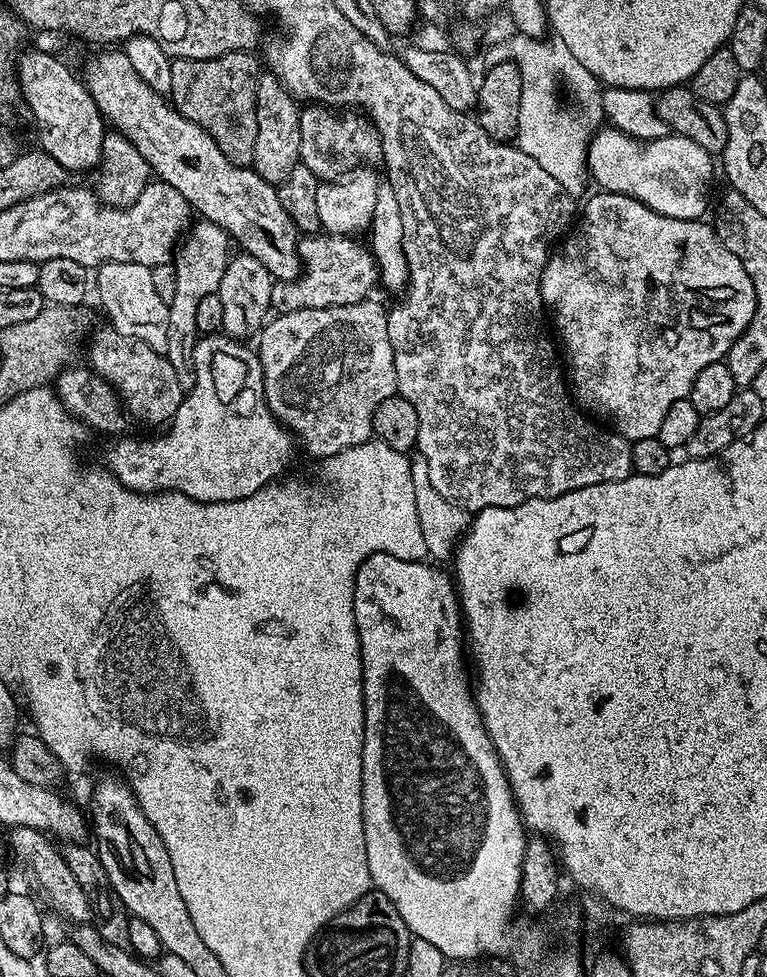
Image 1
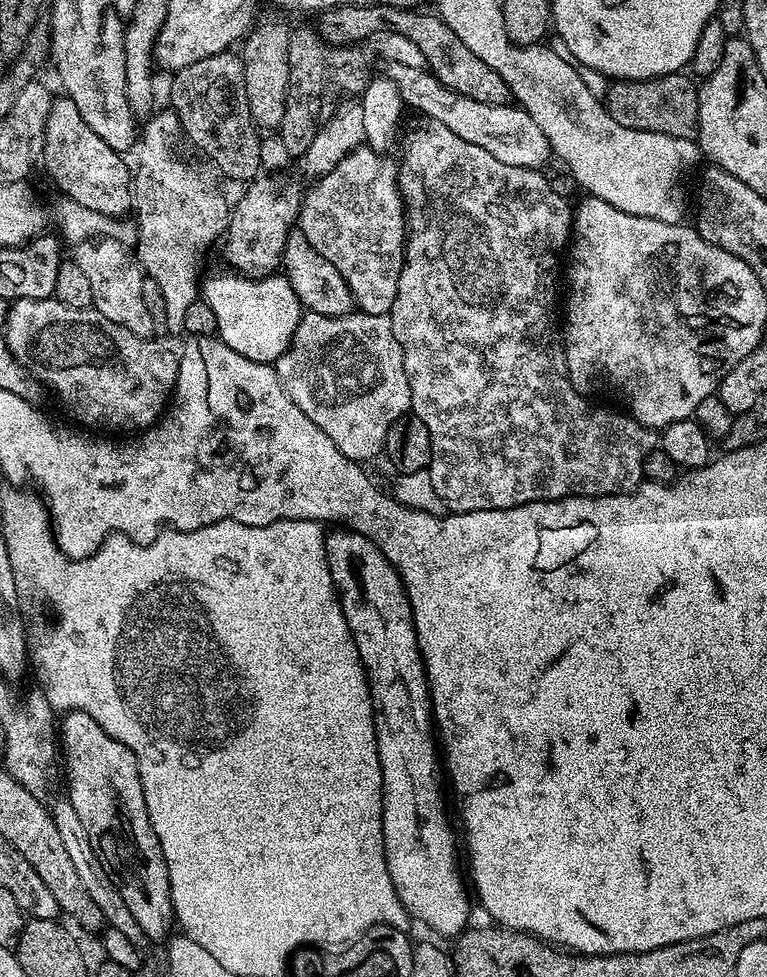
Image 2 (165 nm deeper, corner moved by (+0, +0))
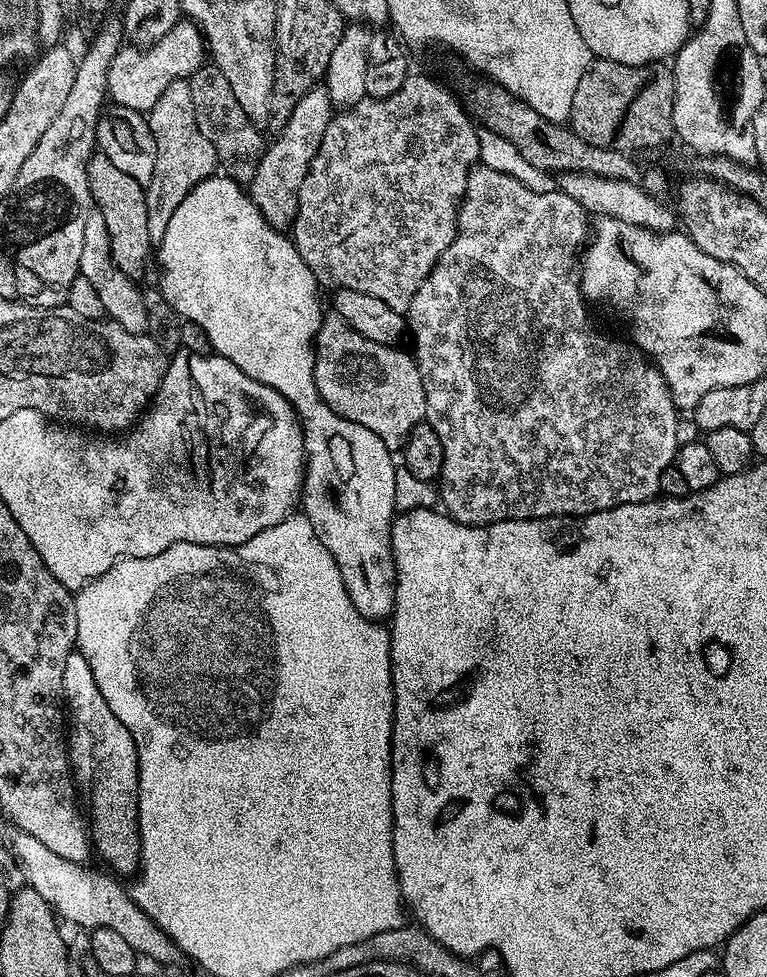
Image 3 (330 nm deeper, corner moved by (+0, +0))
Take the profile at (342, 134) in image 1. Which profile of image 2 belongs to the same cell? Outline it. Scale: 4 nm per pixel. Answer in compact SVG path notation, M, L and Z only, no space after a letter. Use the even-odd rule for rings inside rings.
M313 27L294 28L289 33L287 64L290 66L286 113L278 135L293 158L302 158L310 148L322 122L322 110L341 99L344 92L363 95L372 77L370 62L361 45L328 44Z

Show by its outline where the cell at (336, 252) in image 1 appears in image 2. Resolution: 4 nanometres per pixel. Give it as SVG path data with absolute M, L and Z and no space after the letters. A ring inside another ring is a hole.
M361 146L352 152L348 152L346 158L342 158L342 162L338 162L334 166L334 170L330 170L326 175L319 177L313 183L316 185L309 192L307 189L303 193L302 203L300 205L300 219L298 221L299 231L303 232L304 237L310 242L310 246L314 246L314 250L318 250L318 254L322 254L322 258L326 258L332 265L338 266L338 274L342 274L342 278L346 278L346 286L350 286L355 307L366 314L378 314L379 316L389 315L394 306L394 298L398 294L398 278L402 274L402 268L404 266L404 246L408 234L404 199L400 197L398 164L395 159L391 160L392 158L391 155L376 152L373 148L367 146Z

